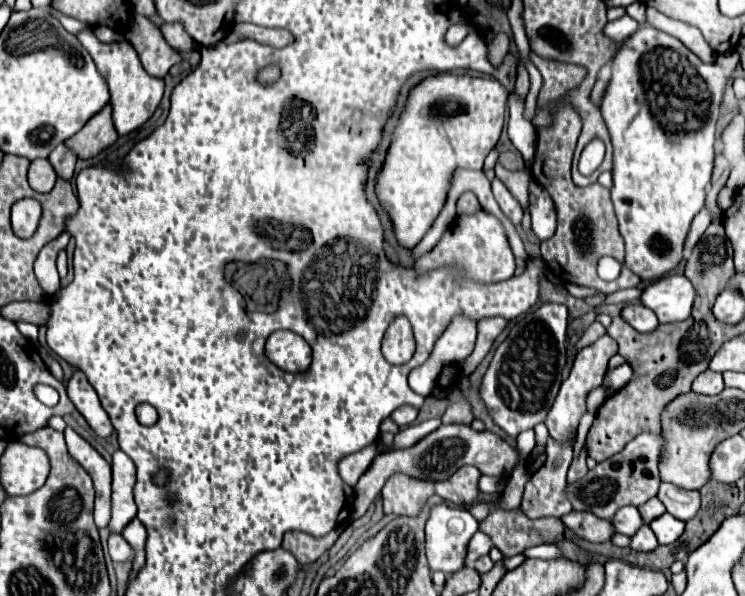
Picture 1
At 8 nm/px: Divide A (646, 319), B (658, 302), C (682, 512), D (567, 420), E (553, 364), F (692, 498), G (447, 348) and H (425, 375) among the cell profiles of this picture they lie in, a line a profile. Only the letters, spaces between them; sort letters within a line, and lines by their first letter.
A
B
C F
D
E
G H

